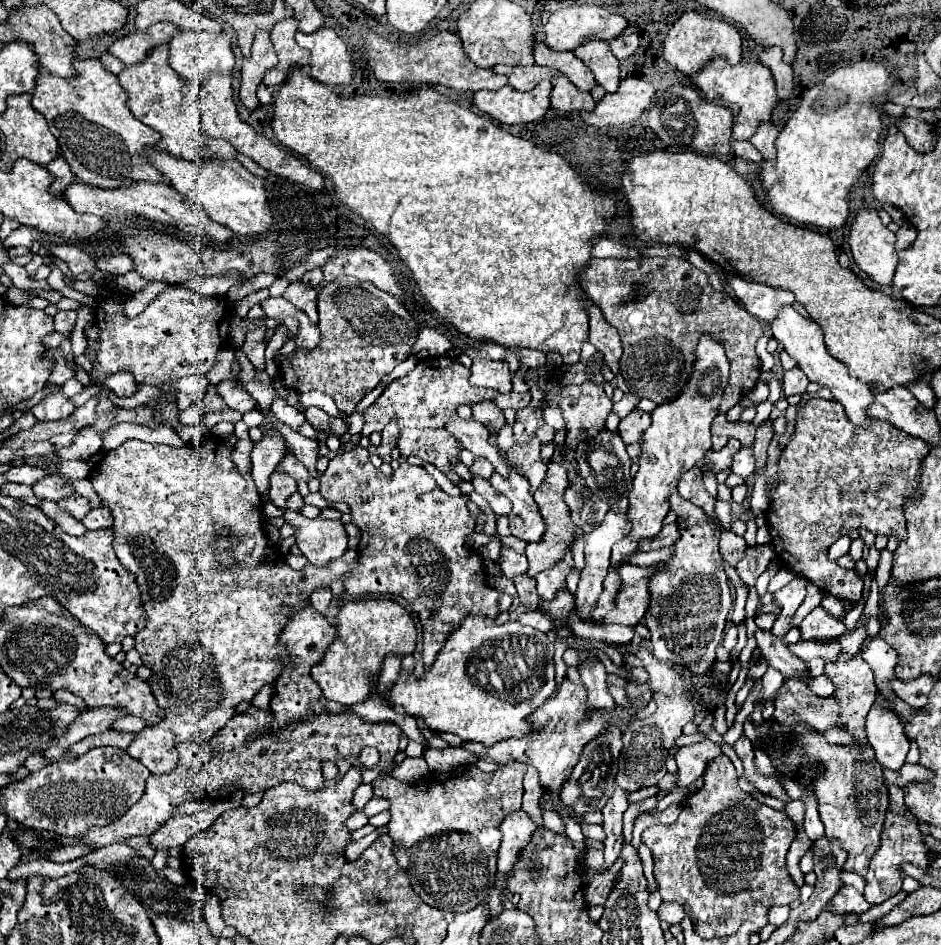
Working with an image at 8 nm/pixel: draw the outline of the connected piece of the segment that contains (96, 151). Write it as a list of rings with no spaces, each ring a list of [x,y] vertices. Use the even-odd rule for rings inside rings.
[[[75,60],[73,78],[55,76],[41,62],[37,62],[37,70],[37,86],[31,104],[47,118],[49,130],[59,140],[59,150],[77,178],[103,188],[117,188],[137,180],[163,180],[145,158],[145,150],[159,144],[159,134],[133,118],[125,104],[125,90],[117,82],[117,76],[105,70],[101,60]]]

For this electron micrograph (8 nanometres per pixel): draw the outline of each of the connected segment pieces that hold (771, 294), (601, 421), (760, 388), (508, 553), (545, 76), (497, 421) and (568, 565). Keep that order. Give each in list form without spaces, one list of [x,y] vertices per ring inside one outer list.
[[[727,274],[727,286],[743,304],[743,308],[761,322],[771,322],[777,314],[777,306],[795,302],[795,296],[789,290],[773,288],[767,284],[755,284],[737,274]]]
[[[591,380],[583,382],[581,386],[571,386],[571,384],[563,386],[563,384],[559,384],[559,392],[547,392],[543,402],[545,402],[545,406],[561,408],[567,430],[565,444],[569,448],[575,448],[577,442],[581,442],[581,440],[593,438],[601,430],[601,426],[605,426],[605,418],[613,408],[613,402],[605,396],[603,388],[599,384],[593,384]]]
[[[758,381],[755,387],[747,394],[747,397],[755,406],[759,405],[769,398],[768,386],[762,381]]]
[[[501,546],[501,570],[507,578],[513,578],[517,574],[527,572],[527,558],[525,554],[519,554],[517,550],[509,546]]]
[[[497,64],[497,66],[493,66],[493,72],[501,74],[501,76],[507,76],[509,84],[515,90],[523,90],[523,92],[525,90],[531,90],[541,80],[549,80],[549,72],[551,72],[551,78],[559,74],[559,70],[553,70],[549,66],[539,66],[539,64],[533,64],[533,66],[507,66],[507,64]]]
[[[485,400],[485,402],[477,402],[471,406],[471,412],[473,412],[473,418],[481,424],[485,424],[487,428],[491,430],[499,430],[503,424],[505,424],[505,418],[503,418],[503,412],[495,406],[495,402],[491,400]]]
[[[567,550],[565,558],[559,564],[555,564],[553,568],[535,576],[539,596],[541,598],[553,598],[553,594],[557,590],[561,590],[561,586],[565,586],[565,576],[569,574],[571,568],[573,568],[573,558],[571,558],[571,552]]]

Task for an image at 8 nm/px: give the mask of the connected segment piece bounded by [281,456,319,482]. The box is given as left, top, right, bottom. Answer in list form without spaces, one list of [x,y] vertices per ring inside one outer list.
[[[287,456],[287,458],[283,458],[283,462],[281,462],[281,470],[287,472],[287,474],[291,474],[295,480],[305,480],[305,482],[309,482],[309,480],[313,480],[313,478],[319,478],[319,474],[317,474],[317,476],[311,476],[309,470],[307,470],[295,456]]]

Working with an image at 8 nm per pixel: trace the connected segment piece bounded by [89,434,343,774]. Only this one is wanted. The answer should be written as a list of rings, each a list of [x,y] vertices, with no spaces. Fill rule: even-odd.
[[[205,436],[203,440],[197,440],[193,444],[183,444],[181,448],[175,448],[175,446],[165,446],[165,444],[149,444],[149,442],[143,442],[143,440],[127,440],[123,442],[119,448],[115,450],[109,450],[105,452],[105,456],[101,458],[101,462],[97,462],[89,474],[89,480],[93,482],[93,488],[97,490],[97,494],[103,498],[105,506],[111,508],[111,514],[115,518],[113,522],[113,530],[115,530],[115,542],[113,542],[113,548],[115,548],[115,554],[119,558],[119,562],[135,574],[135,582],[141,590],[141,602],[143,602],[143,608],[147,612],[147,626],[141,634],[135,636],[135,648],[137,652],[141,654],[141,660],[151,668],[151,678],[149,678],[149,684],[153,688],[153,694],[157,698],[157,704],[161,708],[165,708],[165,718],[155,724],[155,726],[149,726],[145,728],[143,732],[139,732],[139,736],[131,742],[131,746],[127,748],[127,752],[139,760],[143,766],[147,766],[151,770],[151,774],[163,774],[163,772],[171,772],[179,760],[179,754],[177,754],[177,742],[185,742],[185,740],[199,740],[199,742],[205,742],[209,740],[221,726],[225,726],[225,722],[233,716],[235,712],[235,706],[241,704],[243,700],[245,702],[251,702],[251,698],[265,686],[265,684],[273,684],[277,680],[277,676],[283,672],[285,668],[285,650],[283,646],[279,644],[279,634],[281,630],[285,628],[285,622],[287,622],[287,616],[281,612],[281,604],[291,604],[291,606],[303,606],[305,602],[309,602],[309,594],[319,588],[319,586],[329,586],[333,580],[343,580],[343,578],[337,578],[335,574],[339,572],[339,560],[335,562],[329,562],[327,566],[315,566],[315,564],[307,564],[303,570],[293,570],[289,566],[285,566],[285,560],[283,556],[271,548],[265,532],[263,532],[263,504],[261,504],[261,496],[255,488],[255,482],[253,482],[253,476],[251,472],[245,472],[241,474],[237,470],[237,466],[233,464],[231,460],[231,452],[233,448],[225,444],[223,438],[217,438],[217,436]],[[219,528],[231,528],[231,534],[237,534],[237,536],[243,536],[241,544],[237,544],[235,548],[226,551],[215,551],[211,545],[213,540],[217,540],[215,532]],[[243,562],[245,568],[251,568],[251,566],[261,566],[259,570],[255,570],[253,574],[249,570],[243,570],[235,576],[230,575],[227,571],[231,569],[235,564]]]

